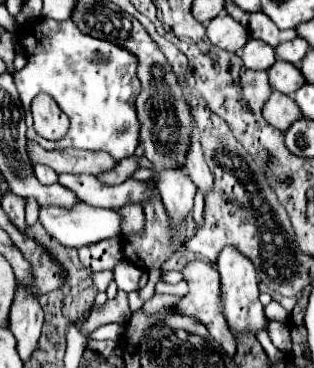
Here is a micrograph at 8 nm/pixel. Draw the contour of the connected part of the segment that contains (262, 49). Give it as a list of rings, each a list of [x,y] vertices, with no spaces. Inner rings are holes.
[[[250,39],[244,45],[240,57],[244,61],[244,67],[246,69],[252,69],[252,71],[266,71],[276,61],[274,47],[270,47],[264,41],[258,41],[258,39]]]

